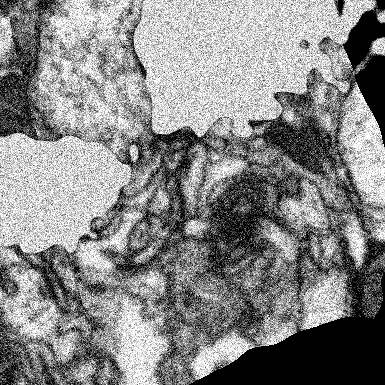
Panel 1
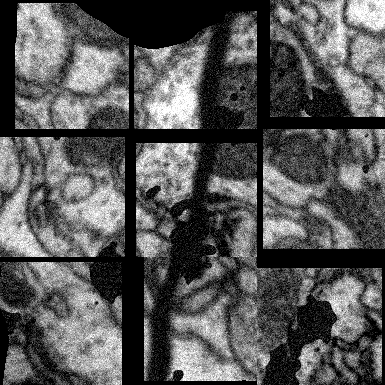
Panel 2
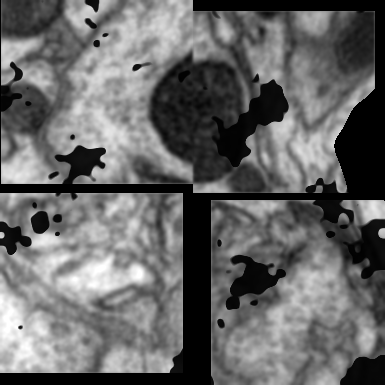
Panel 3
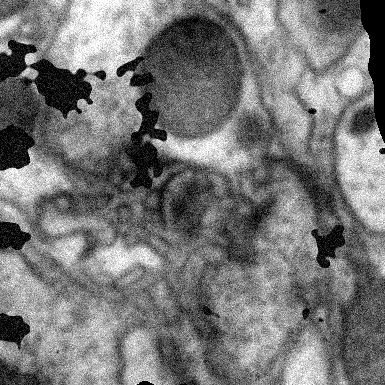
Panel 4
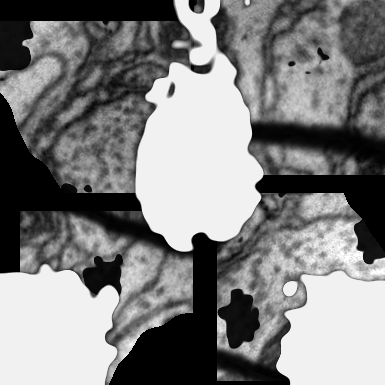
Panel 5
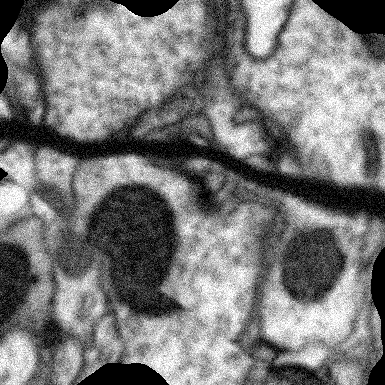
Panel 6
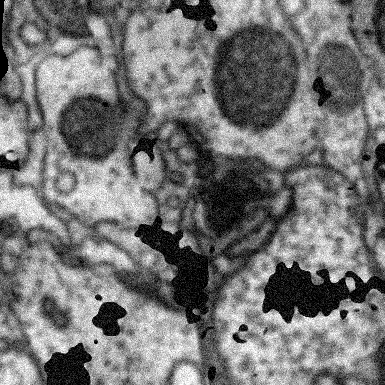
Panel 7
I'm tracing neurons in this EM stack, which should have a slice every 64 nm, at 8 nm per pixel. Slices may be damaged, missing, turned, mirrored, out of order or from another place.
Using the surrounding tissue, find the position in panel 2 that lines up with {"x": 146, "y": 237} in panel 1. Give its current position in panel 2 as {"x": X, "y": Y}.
{"x": 205, "y": 275}

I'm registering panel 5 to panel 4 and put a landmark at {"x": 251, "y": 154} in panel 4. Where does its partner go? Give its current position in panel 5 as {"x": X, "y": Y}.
{"x": 96, "y": 249}

